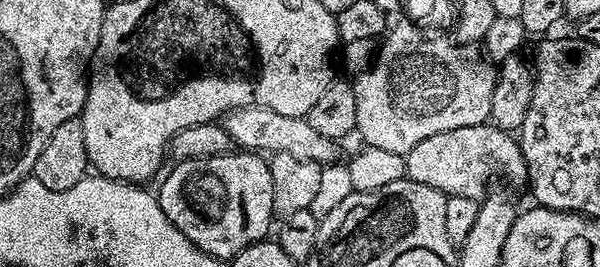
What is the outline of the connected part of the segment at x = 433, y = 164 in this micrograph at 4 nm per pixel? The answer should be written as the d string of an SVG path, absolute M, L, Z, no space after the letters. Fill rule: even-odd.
M490 124L437 132L437 136L429 136L421 140L421 144L412 148L405 157L407 159L406 177L412 178L417 184L429 184L429 188L437 188L442 194L448 196L482 199L488 193L487 185L494 180L495 174L499 178L508 178L515 186L524 185L527 182L527 161L523 159L523 150L518 141L508 131L498 130Z

